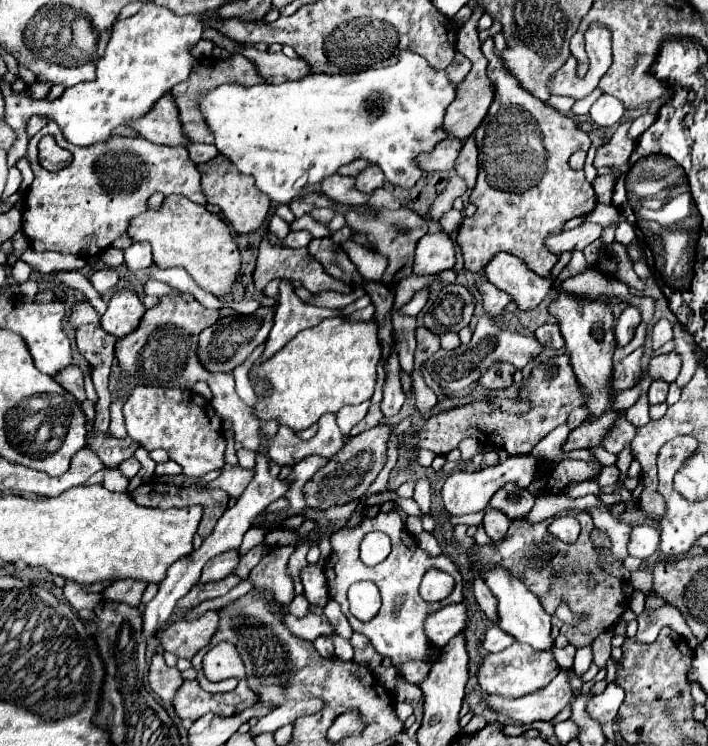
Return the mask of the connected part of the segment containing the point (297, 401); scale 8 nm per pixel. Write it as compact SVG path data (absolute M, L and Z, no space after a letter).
M344 317L322 321L316 327L300 331L292 341L288 341L288 345L274 353L274 357L266 359L264 365L256 365L256 369L250 369L250 377L254 381L270 383L270 395L258 397L252 413L262 421L278 421L294 431L308 429L324 413L338 413L344 405L358 405L362 401L368 401L376 387L376 365L380 359L378 325L374 319L368 323L346 321Z

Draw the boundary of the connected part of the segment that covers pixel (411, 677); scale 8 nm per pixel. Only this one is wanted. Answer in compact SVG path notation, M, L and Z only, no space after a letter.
M406 661L406 663L400 663L398 669L400 669L402 677L406 677L406 681L420 683L428 675L430 665L424 663L424 661Z

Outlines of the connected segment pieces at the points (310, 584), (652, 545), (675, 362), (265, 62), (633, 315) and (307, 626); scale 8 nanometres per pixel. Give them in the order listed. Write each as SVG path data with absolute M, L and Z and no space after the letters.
M306 565L300 571L300 579L304 585L306 599L318 607L324 607L328 603L328 587L324 571L318 565Z
M638 525L632 527L630 543L628 543L628 555L638 559L648 559L660 543L660 533L654 525Z
M674 351L666 355L658 355L648 363L648 375L654 381L662 379L666 383L674 383L678 373L680 373L680 355L676 355Z
M240 45L240 53L256 67L268 83L284 83L288 79L302 79L310 73L304 59L290 59L284 53L258 51L254 45Z
M628 305L624 309L624 313L618 317L616 321L616 339L618 339L618 345L626 345L630 343L630 339L634 337L634 331L636 327L642 323L642 315L640 315L640 309L634 307L634 305Z
M284 613L284 623L288 625L288 629L292 629L292 633L296 633L300 639L306 641L314 641L320 635L334 633L332 623L326 619L326 631L324 631L324 619L314 613L308 613L304 617L294 617L290 613Z

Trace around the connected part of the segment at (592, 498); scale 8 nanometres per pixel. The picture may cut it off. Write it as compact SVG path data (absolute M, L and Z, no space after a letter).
M546 491L538 495L538 503L534 505L532 513L528 515L528 521L542 521L548 517L558 515L566 509L586 509L586 507L602 507L596 495L586 495L582 499L570 499L566 493L552 493Z

